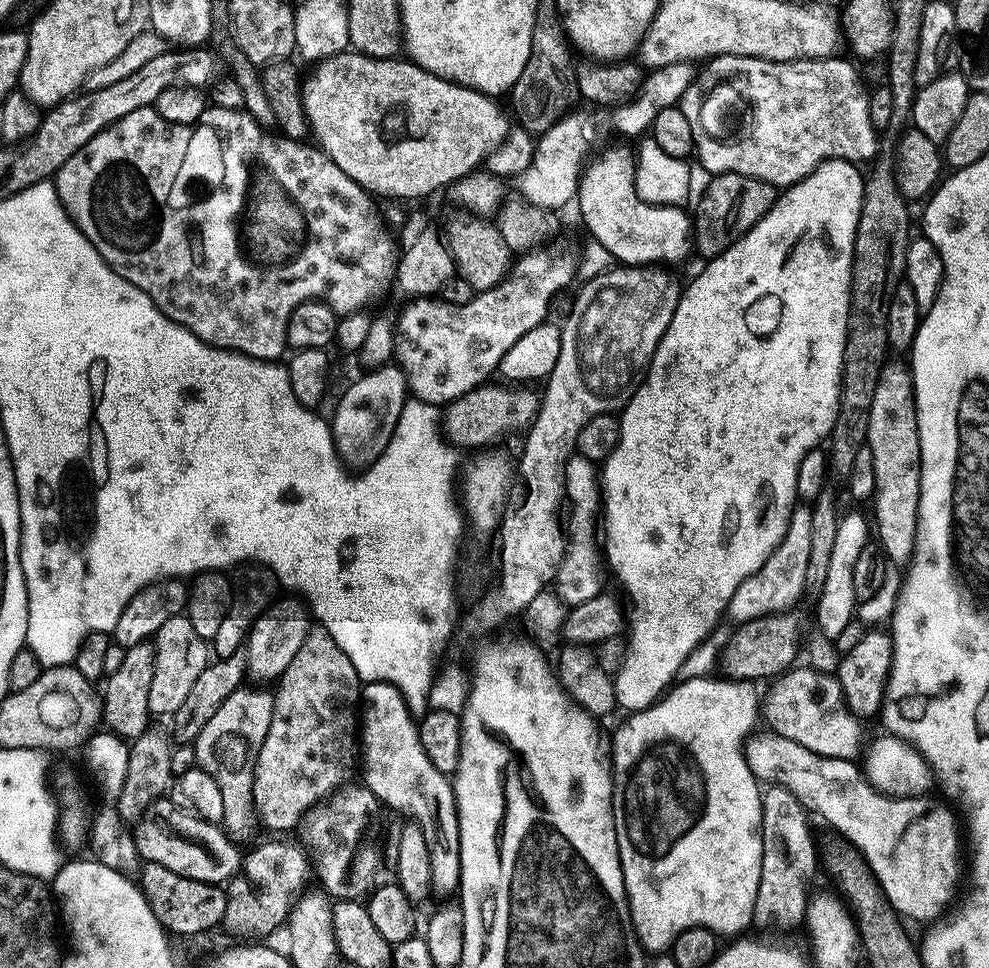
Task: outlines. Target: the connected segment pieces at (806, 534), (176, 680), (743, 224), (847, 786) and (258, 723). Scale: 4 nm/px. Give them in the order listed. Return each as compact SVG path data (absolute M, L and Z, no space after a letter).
M797 507L793 511L792 517L788 519L788 529L784 535L784 541L774 550L774 554L770 554L770 558L766 558L763 566L750 578L746 578L742 582L742 586L738 586L738 590L734 590L726 609L726 616L733 620L733 625L749 624L752 620L763 619L764 616L787 613L792 610L796 602L798 604L801 601L806 582L806 562L810 562L810 522L812 521L811 511L807 507L804 507L806 509L803 507Z
M173 614L156 631L154 637L156 657L154 658L154 679L150 682L149 713L153 717L165 716L171 718L176 715L178 706L190 695L198 674L210 663L209 641L202 639L198 630L188 621L187 615Z
M722 172L711 177L712 180L704 188L700 201L696 204L696 236L694 232L694 248L704 255L704 258L721 256L734 241L746 235L750 229L770 211L776 202L777 189L765 180L750 178L746 174L737 172Z
M771 730L761 736L749 735L743 741L744 757L750 770L760 782L778 782L779 787L790 790L794 798L809 813L822 816L833 824L835 831L864 855L868 870L876 876L884 898L901 917L932 922L945 911L948 891L956 884L956 858L960 854L960 840L956 836L956 818L948 808L932 804L928 798L897 800L895 796L883 796L865 779L861 769L852 760L839 760L833 756L819 756L790 738L782 738Z
M238 688L222 706L218 706L218 714L206 722L194 745L196 764L210 774L210 778L218 782L218 790L222 790L222 827L228 839L240 846L254 839L256 827L260 828L262 824L255 794L256 759L270 730L273 697L271 691L250 692L246 688Z

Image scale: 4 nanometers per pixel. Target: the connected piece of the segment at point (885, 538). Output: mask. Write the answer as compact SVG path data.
M885 363L880 372L873 404L868 408L866 447L874 458L874 532L880 535L883 553L889 556L887 559L893 565L904 566L916 548L920 509L920 431L916 417L916 390L912 387L912 373L907 363Z

